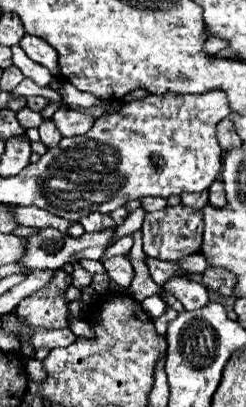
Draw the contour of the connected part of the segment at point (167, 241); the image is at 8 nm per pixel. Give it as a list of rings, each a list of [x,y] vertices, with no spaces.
[[[167,206],[159,212],[145,214],[143,230],[143,252],[147,256],[155,256],[159,260],[175,260],[185,254],[193,254],[199,250],[199,242],[203,236],[203,218],[199,218],[197,210],[187,210],[185,206]]]

